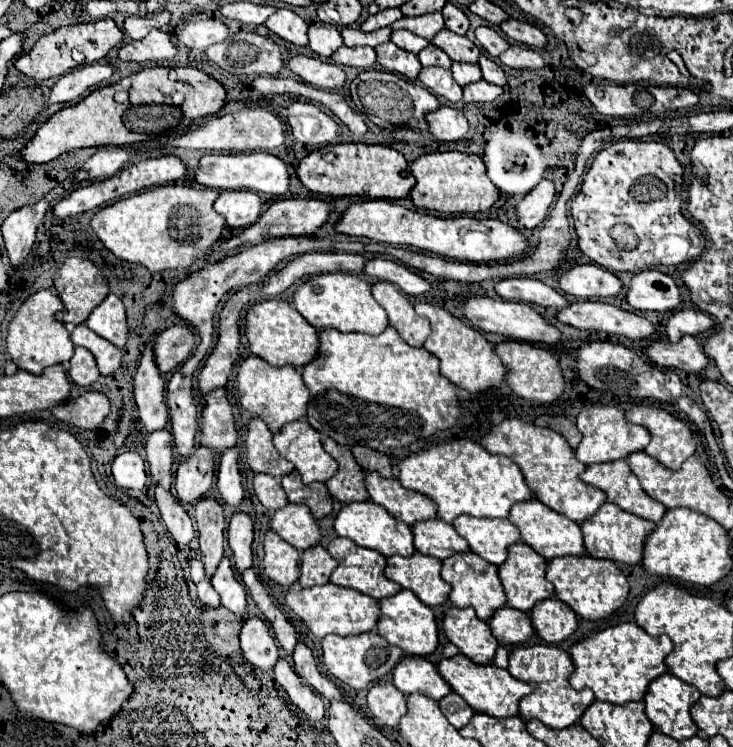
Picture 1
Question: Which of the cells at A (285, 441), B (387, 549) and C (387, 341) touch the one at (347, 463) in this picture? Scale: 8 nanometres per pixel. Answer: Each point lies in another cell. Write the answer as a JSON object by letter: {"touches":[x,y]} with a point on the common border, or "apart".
{"A":{"touches":[332,456]},"B":{"touches":[357,501]},"C":{"touches":[337,442]}}

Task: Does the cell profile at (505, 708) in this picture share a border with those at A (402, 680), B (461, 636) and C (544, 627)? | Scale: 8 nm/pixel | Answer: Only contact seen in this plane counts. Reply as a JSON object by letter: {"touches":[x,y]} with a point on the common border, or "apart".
{"A":{"touches":[444,679]},"B":{"touches":[472,660]},"C":"apart"}

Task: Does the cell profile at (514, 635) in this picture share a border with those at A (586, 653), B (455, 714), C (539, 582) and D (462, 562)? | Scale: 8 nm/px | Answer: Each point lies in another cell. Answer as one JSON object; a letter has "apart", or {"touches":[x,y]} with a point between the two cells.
{"A":"apart","B":"apart","C":{"touches":[517,608]},"D":{"touches":[494,611]}}

